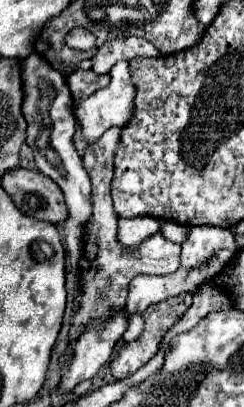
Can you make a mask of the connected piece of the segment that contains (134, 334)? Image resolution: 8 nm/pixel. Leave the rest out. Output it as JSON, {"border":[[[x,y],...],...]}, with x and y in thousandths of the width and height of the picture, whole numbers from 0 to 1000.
{"border":[[[537,774],[537,784],[529,784],[529,803],[520,803],[520,813],[512,813],[512,823],[504,823],[504,833],[512,838],[545,838],[545,833],[561,833],[570,823],[578,823],[578,813],[586,813],[586,779],[578,774]]]}

